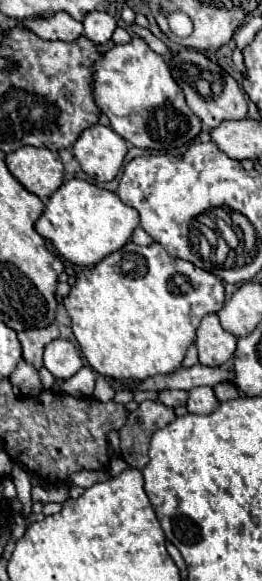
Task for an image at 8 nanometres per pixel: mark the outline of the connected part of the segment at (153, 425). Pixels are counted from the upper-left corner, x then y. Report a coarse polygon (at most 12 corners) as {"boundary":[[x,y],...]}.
{"boundary":[[142,401],[120,433],[122,457],[136,469],[148,463],[148,443],[176,413]]}

